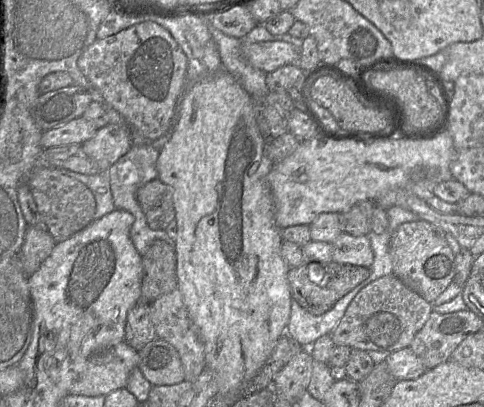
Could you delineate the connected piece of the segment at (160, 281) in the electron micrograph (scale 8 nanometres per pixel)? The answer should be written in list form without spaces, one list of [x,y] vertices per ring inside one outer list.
[[[154,241],[142,256],[143,278],[140,302],[151,304],[178,288],[173,242]]]

